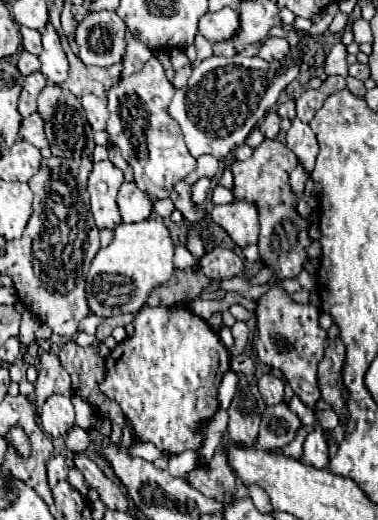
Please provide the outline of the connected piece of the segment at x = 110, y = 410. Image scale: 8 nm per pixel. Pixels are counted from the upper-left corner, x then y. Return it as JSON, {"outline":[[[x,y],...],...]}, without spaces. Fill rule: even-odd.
{"outline":[[[69,341],[59,351],[61,365],[67,369],[67,373],[73,379],[73,391],[87,399],[89,405],[93,405],[99,415],[113,419],[113,433],[111,441],[121,441],[121,429],[125,415],[119,407],[119,403],[111,401],[105,393],[101,393],[99,385],[105,379],[105,359],[99,355],[97,345],[79,347],[75,341]]]}

